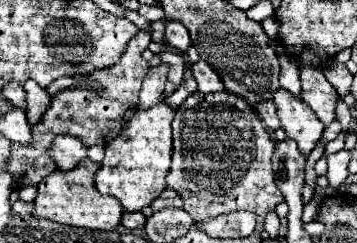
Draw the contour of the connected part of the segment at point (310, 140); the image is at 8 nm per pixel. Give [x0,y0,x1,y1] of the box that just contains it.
[274,89,324,155]

